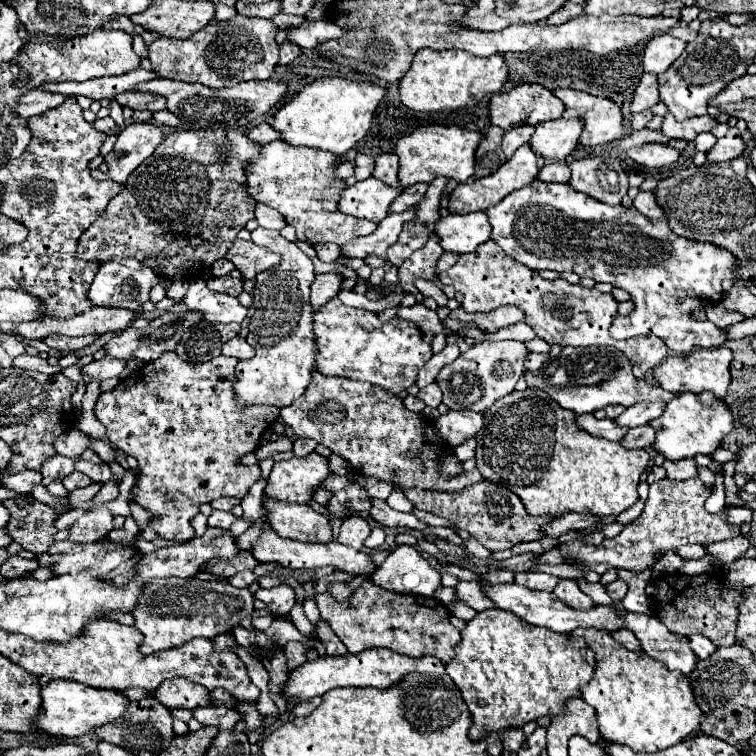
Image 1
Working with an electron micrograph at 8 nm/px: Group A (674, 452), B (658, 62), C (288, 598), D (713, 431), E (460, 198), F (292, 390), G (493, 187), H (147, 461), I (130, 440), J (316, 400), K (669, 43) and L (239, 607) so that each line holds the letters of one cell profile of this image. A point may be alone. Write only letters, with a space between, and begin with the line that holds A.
A D
B K
C
E G
F
H I
J
L

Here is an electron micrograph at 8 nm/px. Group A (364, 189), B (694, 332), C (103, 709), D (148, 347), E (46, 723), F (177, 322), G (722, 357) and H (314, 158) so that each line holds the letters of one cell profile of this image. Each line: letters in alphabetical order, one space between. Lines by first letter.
A
B
C E
D F
G
H

